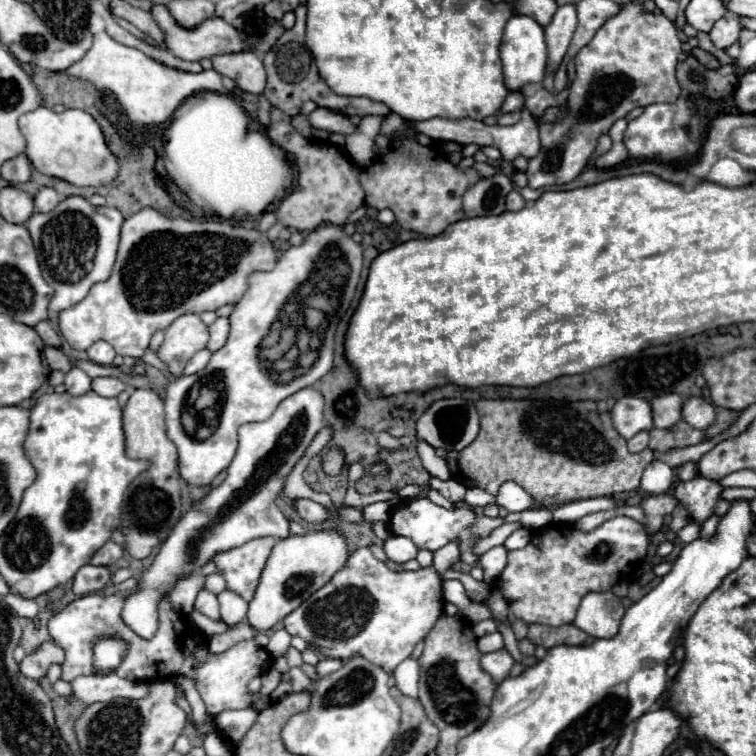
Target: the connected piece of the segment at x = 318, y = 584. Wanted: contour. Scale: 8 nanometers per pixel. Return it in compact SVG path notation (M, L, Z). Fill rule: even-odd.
M306 532L304 536L288 536L284 540L278 540L266 566L264 572L260 576L260 584L256 588L256 594L250 602L248 608L248 624L260 632L266 632L270 628L274 628L278 622L284 620L284 616L288 616L292 610L296 610L306 598L310 598L318 588L322 588L348 560L348 550L346 550L346 542L338 532Z

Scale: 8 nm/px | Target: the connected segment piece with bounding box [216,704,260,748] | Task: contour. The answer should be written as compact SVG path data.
M254 704L242 710L220 712L220 716L216 716L216 728L220 734L224 734L224 738L230 742L232 748L238 748L240 740L252 728L252 724L256 724L258 716L260 712L254 708Z

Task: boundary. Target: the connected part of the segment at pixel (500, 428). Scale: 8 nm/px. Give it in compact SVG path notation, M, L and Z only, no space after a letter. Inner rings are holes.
M482 398L476 402L480 414L480 434L478 438L460 452L448 452L446 464L456 482L468 488L482 488L490 494L498 494L498 488L512 480L522 486L532 498L534 508L560 506L566 502L582 498L600 498L614 496L622 492L634 492L640 486L644 468L654 462L654 452L650 448L632 454L626 448L626 440L618 436L612 428L610 416L596 410L596 402L552 402L552 400L488 400Z

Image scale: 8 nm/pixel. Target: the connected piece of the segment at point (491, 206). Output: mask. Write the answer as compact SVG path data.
M504 174L480 178L464 194L464 214L468 218L502 214L506 210L504 198L510 190L512 190L512 180Z

